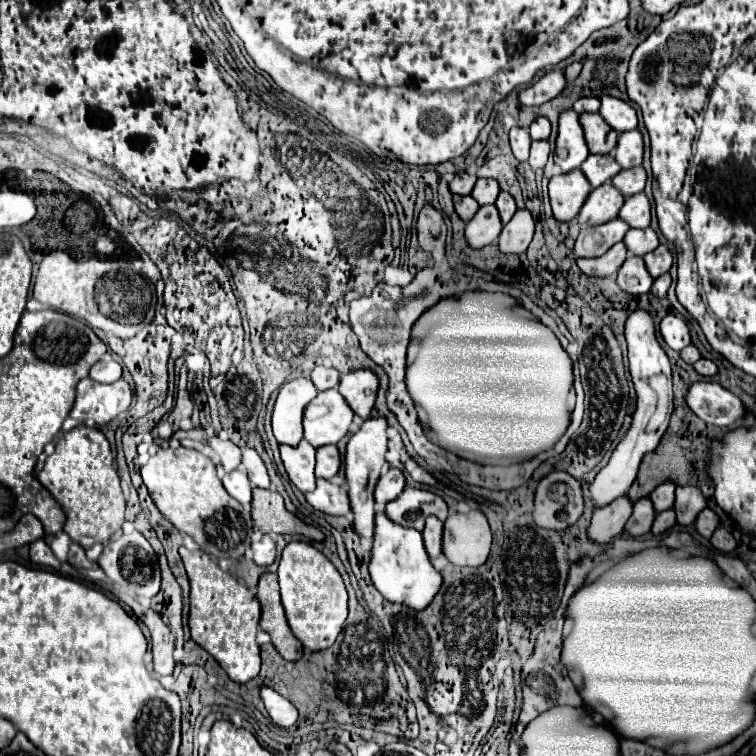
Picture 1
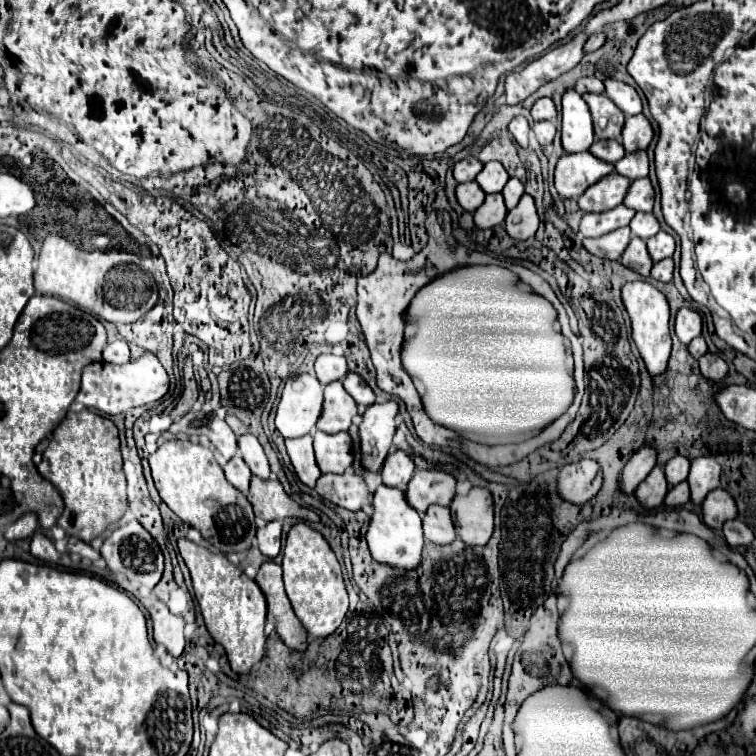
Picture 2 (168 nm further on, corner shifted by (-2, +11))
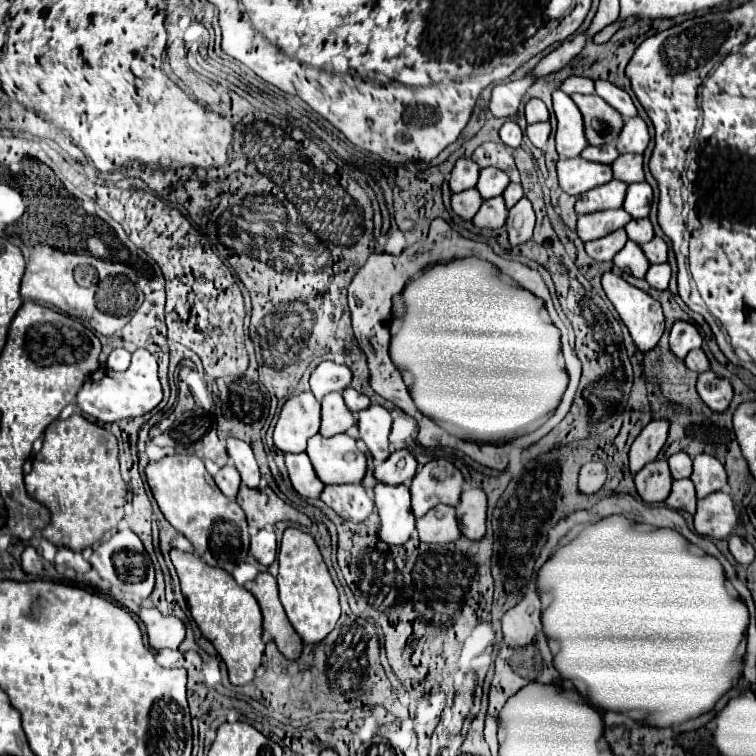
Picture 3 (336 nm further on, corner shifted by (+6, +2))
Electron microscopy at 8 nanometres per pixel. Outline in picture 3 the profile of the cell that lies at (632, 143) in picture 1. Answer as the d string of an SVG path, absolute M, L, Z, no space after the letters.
M635 116L635 118L629 118L625 120L625 126L615 142L619 154L625 154L625 152L637 152L637 154L643 154L645 148L649 144L649 130L647 130L647 124Z

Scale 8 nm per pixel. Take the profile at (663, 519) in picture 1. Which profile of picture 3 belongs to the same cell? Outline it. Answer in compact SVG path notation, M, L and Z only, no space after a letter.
M689 478L675 480L673 488L671 488L671 494L665 500L665 504L669 508L683 510L683 512L689 512L689 514L695 514L695 502L697 502L695 488L693 488L693 482Z

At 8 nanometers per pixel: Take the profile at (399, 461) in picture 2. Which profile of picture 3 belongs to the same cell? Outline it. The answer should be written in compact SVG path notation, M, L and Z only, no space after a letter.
M397 450L393 452L383 464L375 466L375 478L383 484L405 484L415 476L417 460L409 450Z

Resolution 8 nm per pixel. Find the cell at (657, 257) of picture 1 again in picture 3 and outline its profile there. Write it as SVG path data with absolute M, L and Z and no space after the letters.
M655 236L651 242L643 244L641 248L643 248L643 252L645 252L649 264L661 264L661 262L667 262L667 244L665 244L663 238Z

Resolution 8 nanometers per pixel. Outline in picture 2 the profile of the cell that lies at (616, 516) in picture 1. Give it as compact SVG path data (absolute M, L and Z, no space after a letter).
M643 443L633 457L629 459L629 463L625 465L621 477L619 477L619 487L625 493L631 493L637 489L637 485L649 475L649 471L655 467L655 447Z

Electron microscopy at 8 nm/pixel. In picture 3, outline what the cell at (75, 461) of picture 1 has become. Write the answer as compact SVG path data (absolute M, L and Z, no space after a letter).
M73 414L67 420L55 420L47 426L43 448L33 458L33 470L25 476L25 486L31 498L41 502L51 512L51 522L47 528L43 528L43 538L51 540L57 548L65 546L75 552L81 552L83 548L95 544L101 540L101 536L113 528L117 528L119 520L123 518L123 504L127 496L127 484L123 482L119 474L119 462L117 462L117 440L115 436L89 422L87 418Z

